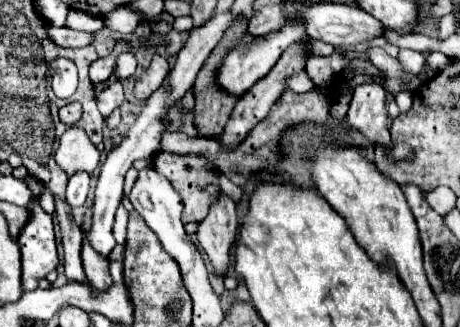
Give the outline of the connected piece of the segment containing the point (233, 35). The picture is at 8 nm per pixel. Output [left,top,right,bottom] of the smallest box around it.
[194,18,246,138]

